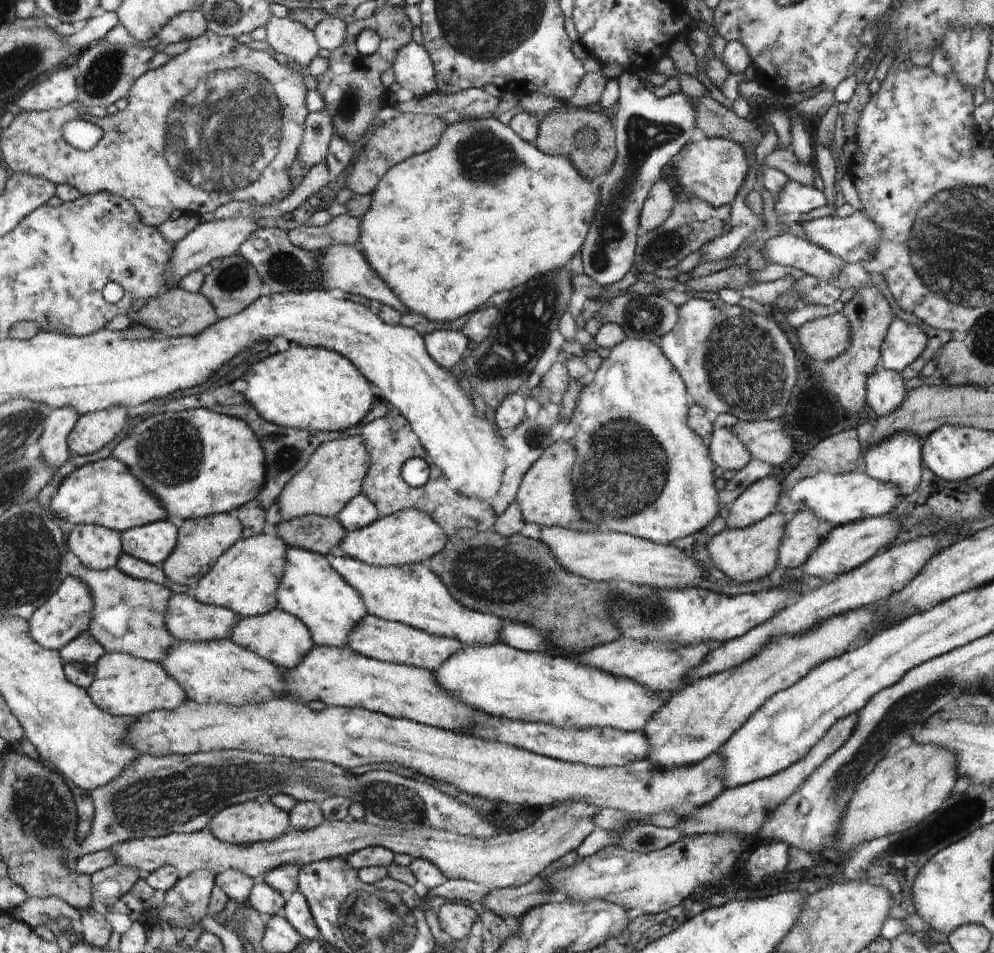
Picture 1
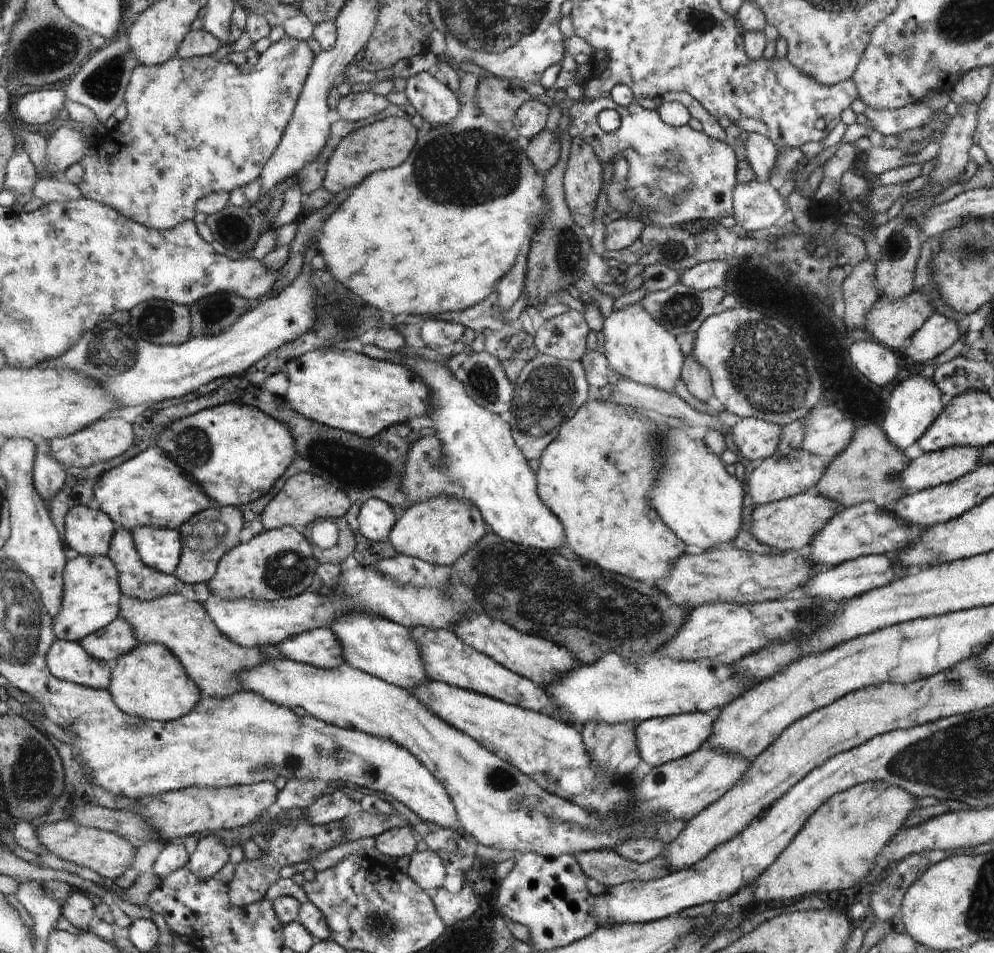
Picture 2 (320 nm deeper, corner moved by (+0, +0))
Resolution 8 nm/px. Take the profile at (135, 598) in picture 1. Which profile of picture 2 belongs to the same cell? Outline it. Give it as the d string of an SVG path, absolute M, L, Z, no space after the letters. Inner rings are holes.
M167 594L151 601L123 595L122 616L136 629L141 643L158 643L171 649L186 669L188 676L199 685L203 695L224 698L245 690L240 676L267 661L277 661L283 652L278 645L245 647L224 636L208 616L203 604L182 595Z

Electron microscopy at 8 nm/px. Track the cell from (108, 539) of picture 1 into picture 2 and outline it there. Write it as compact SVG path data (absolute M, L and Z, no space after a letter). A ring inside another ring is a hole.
M76 505L67 516L66 542L80 555L102 555L111 552L118 526L101 508Z

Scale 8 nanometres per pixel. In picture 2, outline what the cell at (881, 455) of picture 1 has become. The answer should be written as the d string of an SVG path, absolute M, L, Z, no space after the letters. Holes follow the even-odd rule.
M920 373L901 380L892 391L888 413L881 422L881 428L887 433L888 440L891 440L892 444L895 444L902 452L914 442L918 442L944 410L945 406L940 396L942 392L939 385Z

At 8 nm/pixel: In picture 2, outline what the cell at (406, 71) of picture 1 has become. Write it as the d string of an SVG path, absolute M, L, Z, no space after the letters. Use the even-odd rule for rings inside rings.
M423 71L407 80L407 100L431 128L449 125L459 114L460 100L447 85Z

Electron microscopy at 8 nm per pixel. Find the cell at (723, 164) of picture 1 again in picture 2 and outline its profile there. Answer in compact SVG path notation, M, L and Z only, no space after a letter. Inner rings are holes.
M611 97L576 100L571 104L568 115L574 128L573 133L583 138L588 144L593 142L592 147L599 153L599 160L604 166L622 155L626 156L631 163L631 170L627 173L629 187L626 188L630 196L630 211L625 215L626 218L638 220L638 222L645 219L656 227L682 228L687 222L694 222L694 220L720 220L723 216L734 215L733 194L739 162L736 160L734 150L725 140L710 138L704 131L694 130L688 124L679 127L668 125L662 121L656 108L635 101L628 106L620 106L612 101ZM607 108L613 108L620 115L620 127L611 133L602 130L597 121L598 114Z

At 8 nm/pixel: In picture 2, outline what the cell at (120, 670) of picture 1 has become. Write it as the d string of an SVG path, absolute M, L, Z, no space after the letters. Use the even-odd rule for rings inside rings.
M141 643L134 651L114 663L110 692L120 708L140 718L173 721L182 718L199 704L203 694L199 685L188 676L179 657L158 643Z

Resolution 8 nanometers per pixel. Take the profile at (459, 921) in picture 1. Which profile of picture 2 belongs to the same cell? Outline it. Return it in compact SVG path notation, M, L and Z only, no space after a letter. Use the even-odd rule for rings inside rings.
M464 884L461 890L455 893L442 886L437 890L433 900L439 915L448 926L470 918L478 908L476 895L468 884Z

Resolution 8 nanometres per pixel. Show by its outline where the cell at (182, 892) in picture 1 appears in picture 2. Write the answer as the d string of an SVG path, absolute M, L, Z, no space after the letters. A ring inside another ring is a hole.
M204 834L197 840L197 846L189 855L186 866L193 873L207 879L215 876L221 868L229 861L229 848L216 834Z

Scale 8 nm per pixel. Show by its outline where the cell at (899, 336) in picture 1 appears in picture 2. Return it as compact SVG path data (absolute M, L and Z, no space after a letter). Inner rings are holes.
M935 312L907 340L902 349L910 359L927 364L947 351L960 335L960 329L953 318Z

